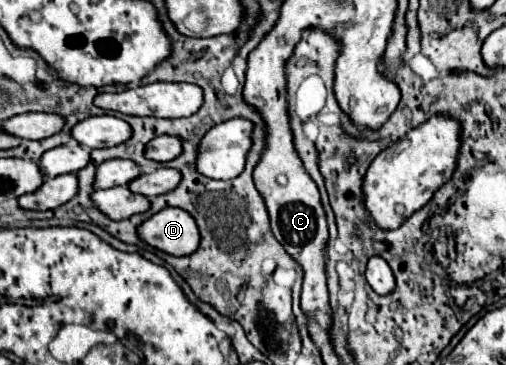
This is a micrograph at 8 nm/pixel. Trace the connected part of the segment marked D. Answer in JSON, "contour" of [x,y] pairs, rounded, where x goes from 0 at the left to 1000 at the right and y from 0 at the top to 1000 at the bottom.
{"contour":[[[328,567],[273,616],[273,649],[296,677],[352,704],[383,693],[395,666],[387,605],[348,567]]]}

